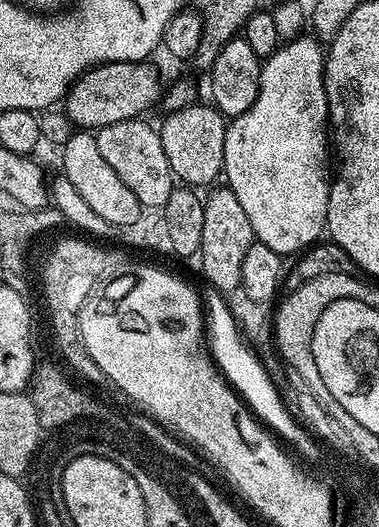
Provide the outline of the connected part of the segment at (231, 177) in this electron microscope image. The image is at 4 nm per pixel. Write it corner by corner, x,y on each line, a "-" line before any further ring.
311,34
287,40
277,47
260,68
260,97
246,113
235,116
226,126
226,158
223,178
234,197
250,217
253,236
270,245
281,257
295,256
313,246
323,236
328,222
330,186
330,120
324,88
325,48

